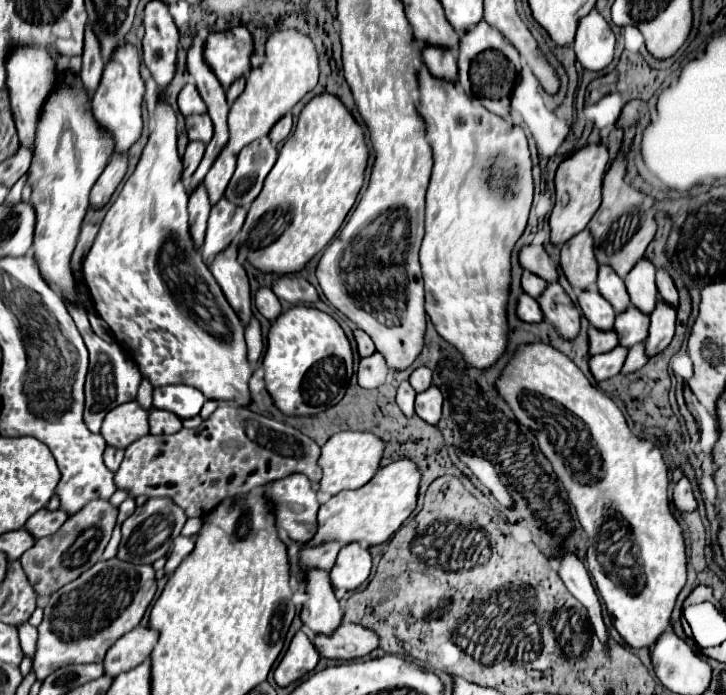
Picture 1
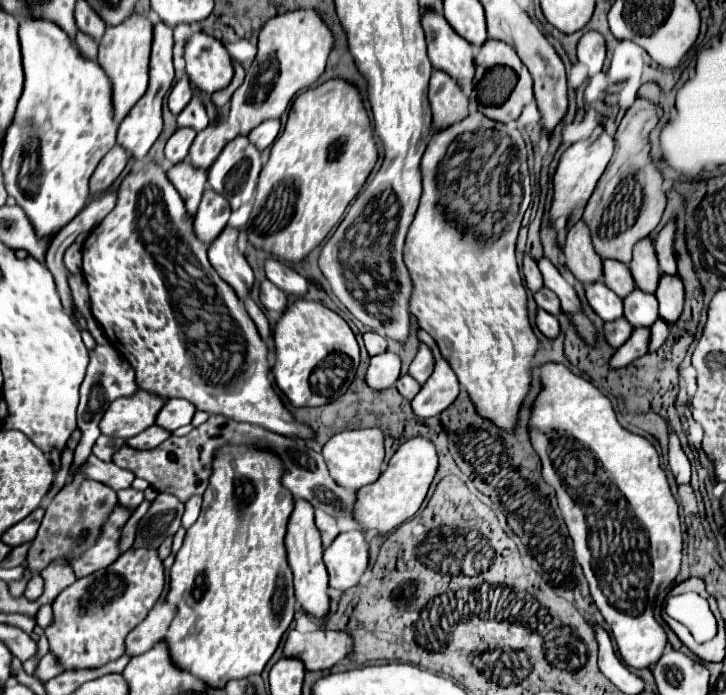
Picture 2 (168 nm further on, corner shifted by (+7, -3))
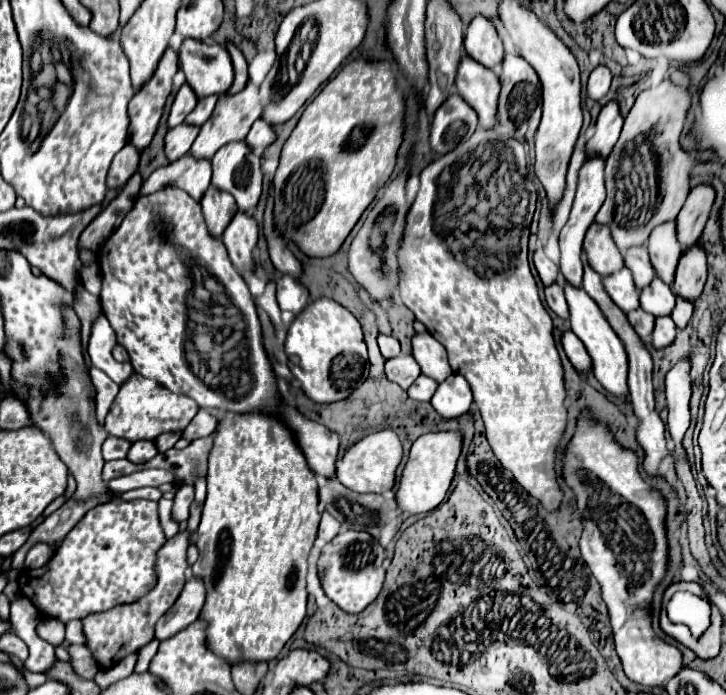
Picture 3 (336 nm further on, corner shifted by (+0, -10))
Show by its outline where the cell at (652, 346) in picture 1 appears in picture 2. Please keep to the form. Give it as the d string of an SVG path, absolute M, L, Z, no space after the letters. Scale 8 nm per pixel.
M662 275L656 297L660 303L660 317L668 323L674 323L680 317L684 305L684 285L680 275Z

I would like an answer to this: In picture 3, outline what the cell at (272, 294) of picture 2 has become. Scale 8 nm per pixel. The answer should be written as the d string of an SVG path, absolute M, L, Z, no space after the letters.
M281 276L277 280L277 304L281 310L299 314L307 306L307 302L309 292L297 280L291 280L291 276Z

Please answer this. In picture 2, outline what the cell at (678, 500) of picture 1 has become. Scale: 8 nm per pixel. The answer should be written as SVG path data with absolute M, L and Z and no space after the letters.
M668 425L668 463L670 463L670 469L672 469L678 485L690 481L690 461L688 461L686 453L682 451L680 441L670 425Z

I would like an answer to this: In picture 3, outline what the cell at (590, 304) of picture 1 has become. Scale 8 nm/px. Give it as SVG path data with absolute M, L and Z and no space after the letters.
M627 268L615 272L613 276L607 276L603 280L603 286L613 304L619 306L625 314L639 308L639 294L631 280L631 272L627 272Z

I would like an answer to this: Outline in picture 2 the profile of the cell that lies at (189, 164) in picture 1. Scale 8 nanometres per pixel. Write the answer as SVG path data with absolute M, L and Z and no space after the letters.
M178 127L172 137L166 141L166 147L164 147L164 155L166 155L166 161L170 165L176 165L180 161L184 161L184 157L188 155L188 149L190 149L190 143L192 139L196 137L196 131L194 129L184 129L184 127Z

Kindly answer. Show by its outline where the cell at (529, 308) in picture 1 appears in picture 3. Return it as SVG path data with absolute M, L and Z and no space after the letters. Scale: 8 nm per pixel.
M567 330L567 332L561 334L561 344L563 344L563 350L565 350L567 358L575 366L575 370L585 372L585 370L591 368L591 358L589 358L583 342L571 330Z

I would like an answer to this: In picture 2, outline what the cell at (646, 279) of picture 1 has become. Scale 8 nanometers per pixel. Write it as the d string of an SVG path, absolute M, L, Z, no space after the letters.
M650 235L642 237L634 245L634 259L630 263L630 271L632 271L632 277L634 277L638 289L644 289L646 293L656 291L656 285L658 285L662 273L656 263L656 247L654 247L654 239Z

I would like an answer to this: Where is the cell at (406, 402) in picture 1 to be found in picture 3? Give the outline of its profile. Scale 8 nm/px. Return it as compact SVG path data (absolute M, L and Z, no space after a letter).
M421 374L421 376L419 376L419 378L409 386L407 394L409 394L413 400L427 402L427 400L431 400L431 396L435 394L435 390L437 390L437 382Z

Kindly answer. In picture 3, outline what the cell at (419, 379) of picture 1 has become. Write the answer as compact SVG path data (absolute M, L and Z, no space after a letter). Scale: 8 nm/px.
M429 332L415 334L413 356L421 366L421 374L433 378L435 382L443 382L449 374L453 374L447 362L445 348Z

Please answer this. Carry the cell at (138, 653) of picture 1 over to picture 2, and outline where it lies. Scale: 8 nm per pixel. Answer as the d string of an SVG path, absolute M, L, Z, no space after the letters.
M158 601L148 613L148 617L128 633L126 653L136 657L154 647L166 635L174 617L176 617L176 605L168 601Z

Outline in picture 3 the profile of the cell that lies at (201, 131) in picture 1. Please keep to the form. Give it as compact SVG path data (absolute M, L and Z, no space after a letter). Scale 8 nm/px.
M207 96L207 98L201 98L199 102L197 102L197 106L195 106L195 110L185 118L185 122L187 124L193 124L193 126L203 126L207 120L209 120L209 116L213 114L213 110L215 110L215 106L217 106L217 96Z

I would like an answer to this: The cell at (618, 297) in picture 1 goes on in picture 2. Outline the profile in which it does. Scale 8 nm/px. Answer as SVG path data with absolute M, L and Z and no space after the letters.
M616 259L604 261L604 281L620 297L626 297L636 287L636 283L632 281L632 273L628 273L628 265Z

